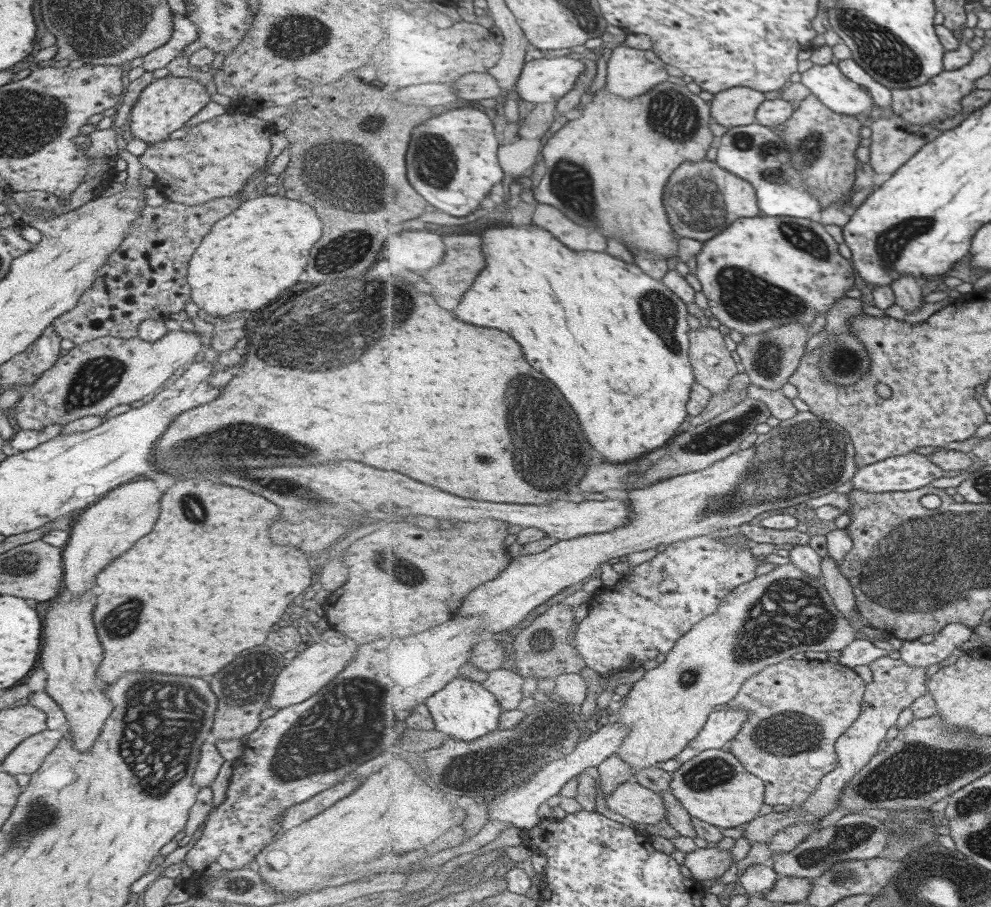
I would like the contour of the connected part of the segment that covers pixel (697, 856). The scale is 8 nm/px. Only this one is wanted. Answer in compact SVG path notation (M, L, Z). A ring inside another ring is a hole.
M718 847L697 848L685 856L684 865L697 882L721 878L733 866L733 854Z

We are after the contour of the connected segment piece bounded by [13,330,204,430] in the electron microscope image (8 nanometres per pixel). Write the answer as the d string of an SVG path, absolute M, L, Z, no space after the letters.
M167 331L161 338L153 342L131 337L121 339L104 336L79 343L69 349L67 354L59 356L45 373L26 388L13 409L13 419L20 429L39 430L44 426L60 424L61 426L84 416L103 416L113 406L129 404L133 400L141 400L147 394L156 393L165 380L179 367L187 366L198 359L203 352L201 336L198 333L185 331Z

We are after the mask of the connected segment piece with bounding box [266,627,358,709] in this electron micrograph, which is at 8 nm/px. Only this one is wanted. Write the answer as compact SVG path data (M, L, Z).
M330 627L327 628L321 633L319 640L311 641L306 649L286 662L281 670L278 670L266 706L280 709L307 700L320 688L325 687L338 672L342 671L345 664L353 658L357 646L358 643L347 638L345 634Z

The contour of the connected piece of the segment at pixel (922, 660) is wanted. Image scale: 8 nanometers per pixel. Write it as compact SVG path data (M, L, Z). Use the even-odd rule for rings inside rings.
M963 623L948 624L935 634L930 643L924 643L919 638L904 640L897 651L907 666L927 667L939 664L951 658L953 653L959 653L959 646L969 642L974 631L974 628Z

